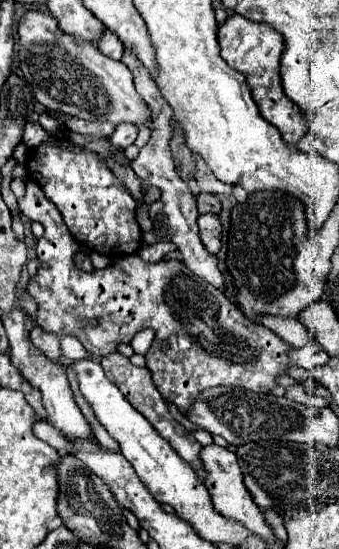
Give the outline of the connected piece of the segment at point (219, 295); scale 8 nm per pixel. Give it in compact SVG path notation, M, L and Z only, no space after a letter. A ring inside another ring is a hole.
M34 181L26 183L26 195L18 199L18 209L24 217L38 221L44 227L44 237L36 245L40 261L38 273L26 285L26 291L38 301L38 325L50 333L74 335L96 359L114 353L120 343L130 343L138 331L152 329L154 341L144 355L146 367L152 373L156 389L164 395L164 399L172 401L180 409L180 413L186 413L190 409L190 403L198 397L200 391L214 385L232 385L256 393L268 393L276 387L276 377L286 371L286 365L290 365L288 349L292 347L288 343L284 343L270 329L250 321L222 291L216 291L216 287L196 277L184 267L182 261L162 259L158 263L146 263L138 255L126 255L112 267L86 273L74 267L72 257L80 245L74 241L62 221L60 211L42 193L40 185L36 185ZM92 317L100 321L96 327L90 325Z

